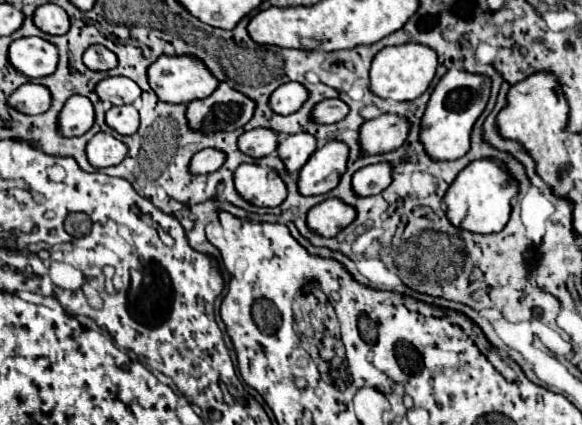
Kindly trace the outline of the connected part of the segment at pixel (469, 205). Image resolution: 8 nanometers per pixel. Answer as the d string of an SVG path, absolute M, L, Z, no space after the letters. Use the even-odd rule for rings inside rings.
M479 159L469 163L457 179L447 189L443 203L445 215L451 225L471 233L497 233L505 227L511 213L511 199L517 195L517 183L509 177L509 173L491 159Z

